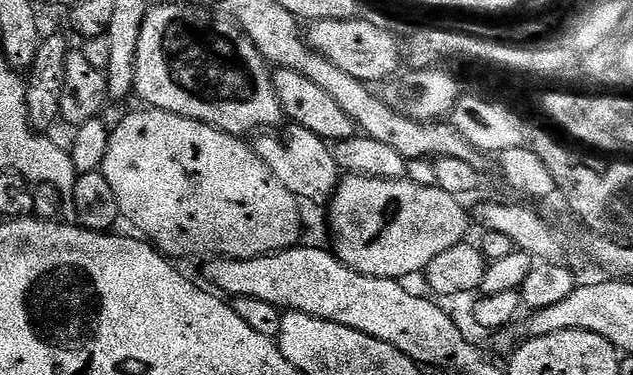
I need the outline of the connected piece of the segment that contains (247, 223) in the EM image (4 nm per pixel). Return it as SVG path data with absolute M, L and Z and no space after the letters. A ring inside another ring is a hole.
M142 109L127 115L116 127L110 128L109 149L105 149L105 161L102 165L105 181L113 189L113 197L117 197L120 216L128 219L136 227L138 234L144 240L150 241L164 256L172 260L187 259L190 255L207 255L203 257L222 257L224 259L256 259L262 255L271 255L274 251L287 251L300 242L299 234L303 231L303 223L299 220L300 200L295 198L277 177L273 177L271 170L264 165L261 157L255 154L250 146L247 147L242 138L227 135L216 127L210 127L208 123L186 119L180 115L174 115L168 111L157 111L154 109Z

